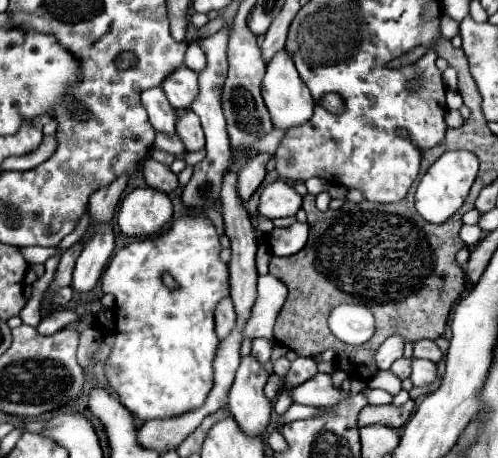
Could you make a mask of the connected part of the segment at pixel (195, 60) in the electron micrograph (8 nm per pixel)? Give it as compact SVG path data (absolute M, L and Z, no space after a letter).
M191 43L187 49L187 57L185 57L185 65L193 71L199 73L199 69L203 69L203 65L207 65L207 59L203 57L203 51L197 47L197 43Z

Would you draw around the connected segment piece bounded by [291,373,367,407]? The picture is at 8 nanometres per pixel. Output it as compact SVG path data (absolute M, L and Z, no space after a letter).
M317 373L309 381L305 381L303 385L295 387L291 391L291 395L293 395L295 403L305 403L305 405L313 405L313 407L335 407L335 405L339 405L339 401L356 395L366 387L365 381L354 379L350 391L343 391L343 389L335 388L333 381L331 381L331 375Z

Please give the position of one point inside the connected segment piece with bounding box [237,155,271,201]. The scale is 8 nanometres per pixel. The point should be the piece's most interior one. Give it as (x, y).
(250, 177)

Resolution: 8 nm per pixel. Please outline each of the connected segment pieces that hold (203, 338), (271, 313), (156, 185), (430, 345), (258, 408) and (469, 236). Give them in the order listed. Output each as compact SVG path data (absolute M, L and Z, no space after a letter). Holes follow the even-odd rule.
M205 215L181 217L171 225L169 231L151 239L133 241L117 251L101 275L103 291L115 295L115 343L105 363L105 377L119 395L119 401L139 421L189 413L189 409L203 405L207 393L211 391L213 359L219 341L215 335L215 307L223 297L229 295L229 271L219 253L219 237L213 223ZM163 273L173 273L175 281L179 283L177 291L171 291L161 283Z
M263 275L257 281L257 299L251 311L251 317L243 329L243 339L273 339L275 319L287 299L287 287L271 277Z
M145 159L143 163L143 177L151 189L157 189L161 193L173 193L177 189L177 175L167 167L157 163L155 159Z
M423 339L413 345L413 357L421 357L421 359L429 359L433 363L439 363L445 357L445 353L435 345L435 341Z
M243 357L229 391L229 409L247 437L261 437L271 421L273 405L263 395L269 373L255 357Z
M463 225L459 235L467 247L475 247L477 241L481 239L481 229L479 229L479 225Z

